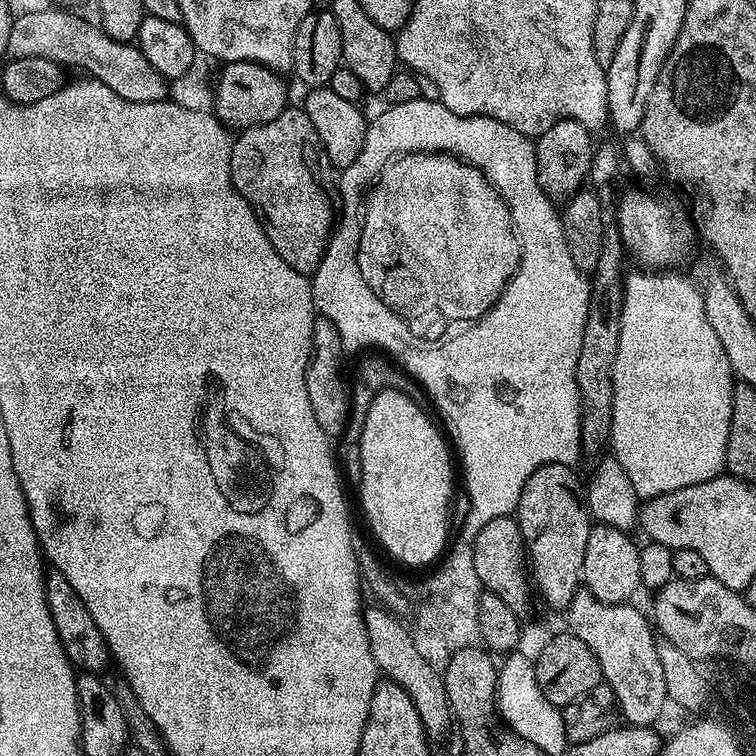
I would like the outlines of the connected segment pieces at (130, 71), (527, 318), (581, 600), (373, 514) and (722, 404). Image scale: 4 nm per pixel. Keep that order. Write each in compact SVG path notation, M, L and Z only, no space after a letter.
M40 8L21 16L19 13L12 21L7 55L13 60L50 58L50 62L69 69L85 68L91 79L101 80L118 98L126 98L126 102L158 102L169 95L169 81L146 62L135 43L110 38L103 28L93 21L92 24L72 12L59 12L56 8Z
M421 98L392 104L373 120L371 117L367 125L366 138L362 142L358 158L354 158L354 162L350 162L350 166L339 173L338 204L342 211L322 254L322 262L310 276L317 313L335 326L340 341L349 353L396 348L396 340L392 340L392 336L384 332L386 313L378 302L378 293L364 287L356 271L362 238L361 223L356 215L360 191L384 157L403 148L456 148L456 152L464 152L464 156L468 156L468 160L476 160L476 164L480 164L480 168L484 168L484 172L488 172L488 176L492 176L492 180L500 184L504 196L508 196L512 225L516 227L516 235L520 238L520 265L512 281L502 290L496 312L492 312L492 316L488 316L488 320L484 320L480 328L472 328L468 336L452 340L452 344L448 344L448 348L440 348L440 352L420 352L420 356L412 352L412 356L408 356L408 365L403 369L411 379L424 387L430 400L432 396L441 418L444 419L443 427L446 432L448 427L447 435L455 451L456 448L460 451L458 464L459 467L460 464L464 467L464 488L468 491L465 493L470 502L470 514L466 514L462 532L464 536L476 536L478 530L486 526L486 522L494 522L494 518L512 516L515 513L516 503L520 501L520 495L526 486L526 478L530 478L534 470L547 464L572 466L582 456L575 367L578 366L588 308L593 301L592 285L589 277L581 272L570 256L557 205L538 182L534 144L529 137L489 116L459 116L439 100L428 101Z
M581 590L568 603L567 631L582 638L590 646L590 654L598 658L603 683L614 690L616 707L625 725L652 728L668 700L666 679L655 645L653 625L631 603L607 604L590 591Z
M392 388L380 392L370 406L370 414L366 414L366 426L362 426L360 440L362 480L358 493L360 493L360 504L364 507L364 516L368 519L377 542L398 563L409 564L412 568L420 568L423 564L432 566L441 559L444 552L442 550L450 540L448 514L454 499L452 493L454 460L453 457L452 460L448 457L449 441L442 435L439 427L436 429L432 425L431 418L420 407L417 401L406 394L395 392Z
M639 270L629 271L623 277L624 305L621 308L621 338L618 340L617 358L613 368L613 424L610 439L610 452L616 461L626 470L626 478L634 486L637 497L649 498L664 495L667 492L681 490L682 487L694 486L721 475L725 471L726 438L730 434L730 410L732 409L732 390L734 375L726 351L714 329L707 322L701 289L691 284L684 276L679 276L676 270Z

